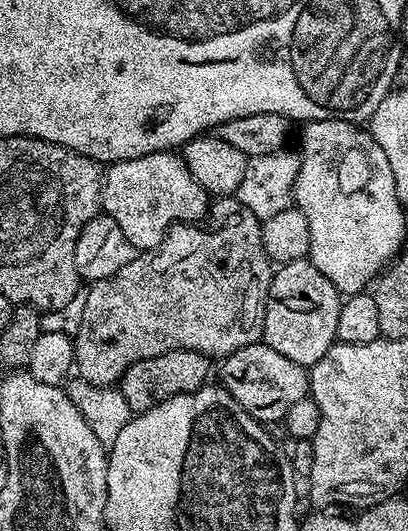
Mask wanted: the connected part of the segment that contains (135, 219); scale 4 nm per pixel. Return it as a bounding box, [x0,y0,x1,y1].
[102,151,210,251]

